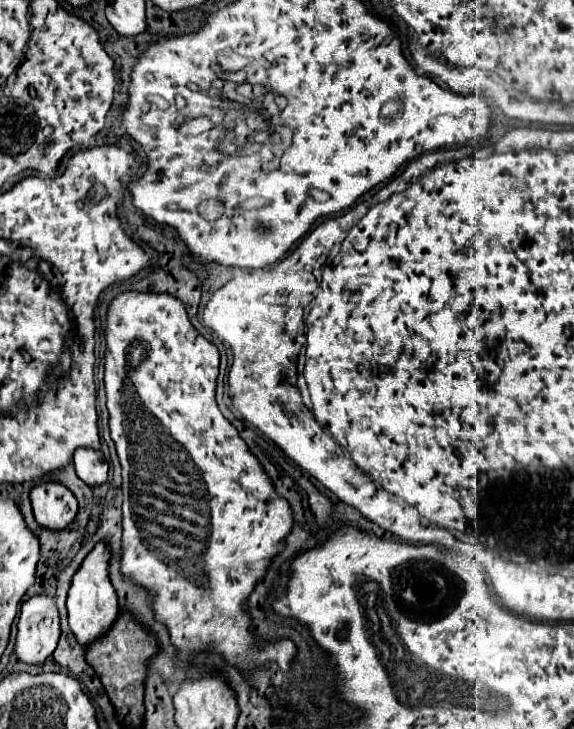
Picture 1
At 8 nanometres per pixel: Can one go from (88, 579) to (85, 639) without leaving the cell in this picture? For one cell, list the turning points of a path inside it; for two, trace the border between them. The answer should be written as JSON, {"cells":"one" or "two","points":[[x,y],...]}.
{"cells":"one","points":[[85,609]]}

